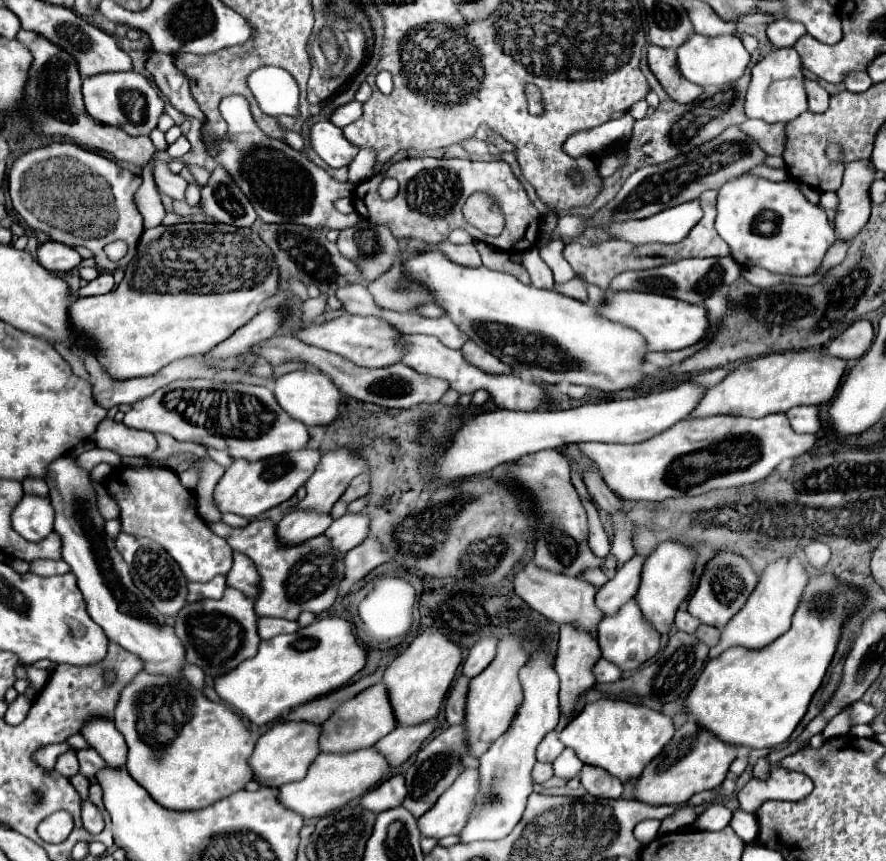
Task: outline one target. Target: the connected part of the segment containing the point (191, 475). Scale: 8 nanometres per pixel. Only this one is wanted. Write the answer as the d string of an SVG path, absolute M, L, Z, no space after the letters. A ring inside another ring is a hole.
M189 469L185 473L181 473L181 483L187 487L187 489L195 489L197 483L199 483L199 469Z

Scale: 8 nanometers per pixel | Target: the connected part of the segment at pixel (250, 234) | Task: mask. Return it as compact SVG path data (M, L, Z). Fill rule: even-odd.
M225 223L157 225L141 235L137 255L127 265L119 287L105 295L77 299L69 315L75 331L99 347L95 351L103 357L103 369L115 379L131 379L157 373L187 355L209 353L249 323L277 289L279 267L275 265L275 257L253 229L239 229Z

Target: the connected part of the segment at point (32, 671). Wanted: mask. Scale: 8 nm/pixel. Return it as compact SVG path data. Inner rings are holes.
M32 665L26 666L25 669L32 687L37 692L41 691L49 679L49 673Z

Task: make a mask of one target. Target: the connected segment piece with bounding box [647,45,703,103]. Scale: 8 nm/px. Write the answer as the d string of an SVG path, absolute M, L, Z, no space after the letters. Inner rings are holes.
M651 45L649 53L647 53L647 61L649 61L649 67L651 67L653 75L659 79L661 87L667 91L667 95L673 101L691 103L691 101L695 101L695 97L699 97L699 93L703 93L703 89L699 85L689 83L679 73L675 49L665 49L665 47Z

